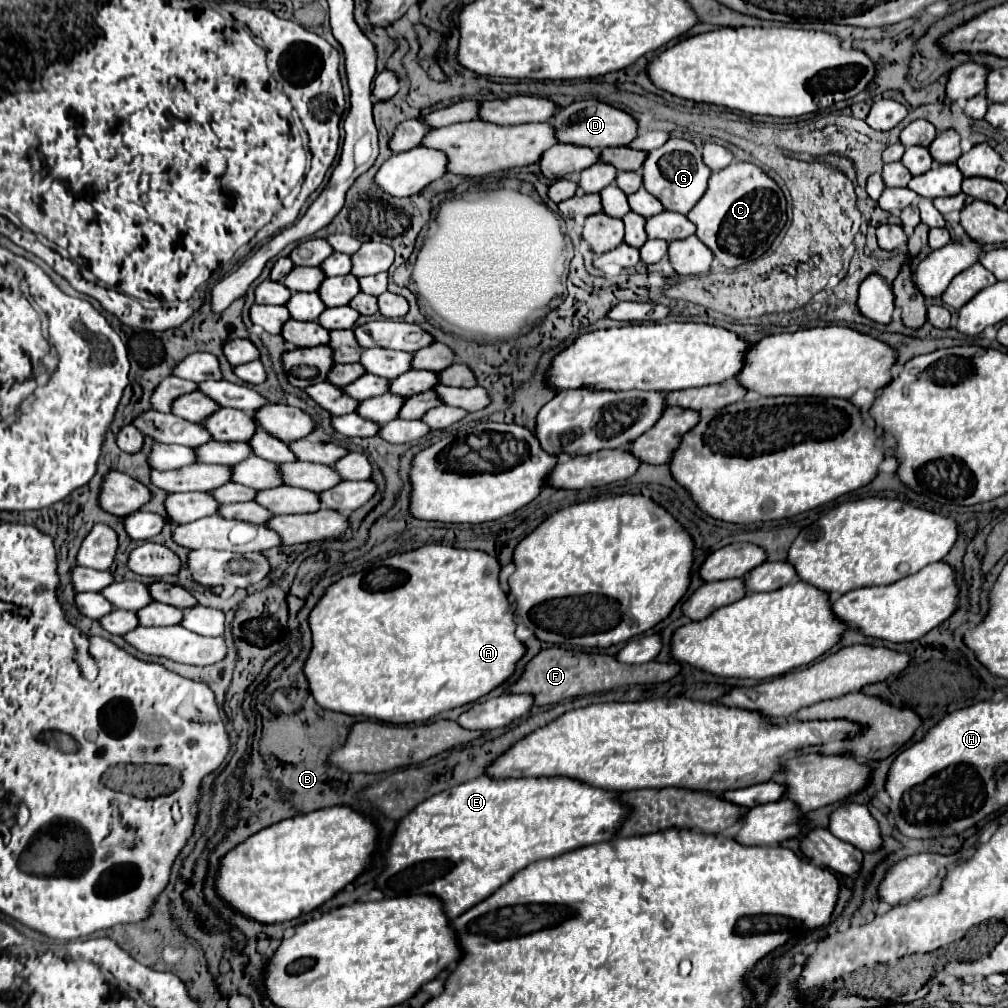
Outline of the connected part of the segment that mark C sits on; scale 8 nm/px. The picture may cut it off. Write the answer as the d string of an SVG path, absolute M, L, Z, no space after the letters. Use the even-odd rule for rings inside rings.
M733 162L727 168L713 172L705 196L687 214L687 218L693 220L693 224L697 226L699 240L703 240L703 244L707 244L715 252L715 258L719 258L723 266L735 268L745 264L747 260L759 258L773 244L773 240L777 238L777 234L783 230L787 222L787 200L783 196L783 190L777 186L777 182L769 178L759 166L751 162Z

